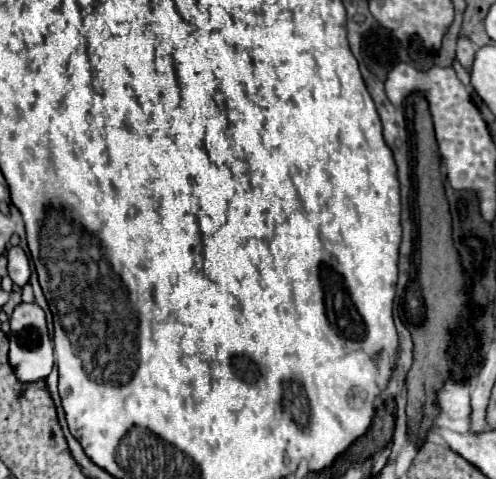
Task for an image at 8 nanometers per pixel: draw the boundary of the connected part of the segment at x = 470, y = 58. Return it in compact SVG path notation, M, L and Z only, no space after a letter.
M458 38L458 48L456 48L456 60L464 66L466 72L470 72L470 64L474 62L474 52L476 46L468 38Z

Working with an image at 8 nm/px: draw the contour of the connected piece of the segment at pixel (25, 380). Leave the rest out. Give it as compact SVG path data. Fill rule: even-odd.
M18 304L10 316L10 366L18 378L18 382L22 384L30 384L30 382L40 382L46 380L48 374L54 368L54 354L52 354L52 340L48 336L48 328L46 328L46 316L44 310L38 304Z

